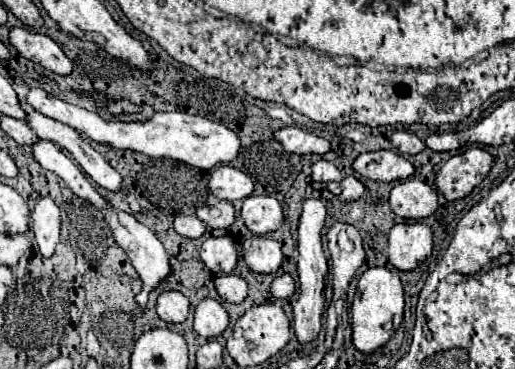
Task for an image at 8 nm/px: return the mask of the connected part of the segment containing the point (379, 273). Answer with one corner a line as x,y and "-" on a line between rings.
369,268
357,282
357,292
351,304
351,328
353,344
361,352
373,352
383,346
399,328
403,320
403,284
397,270
389,268

